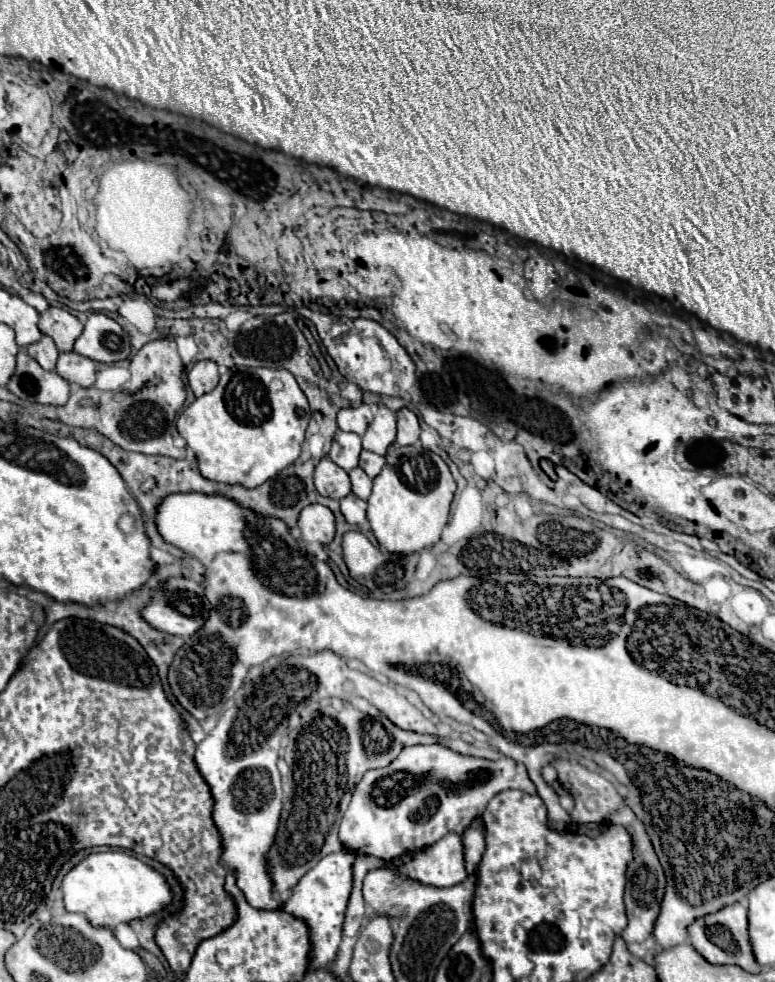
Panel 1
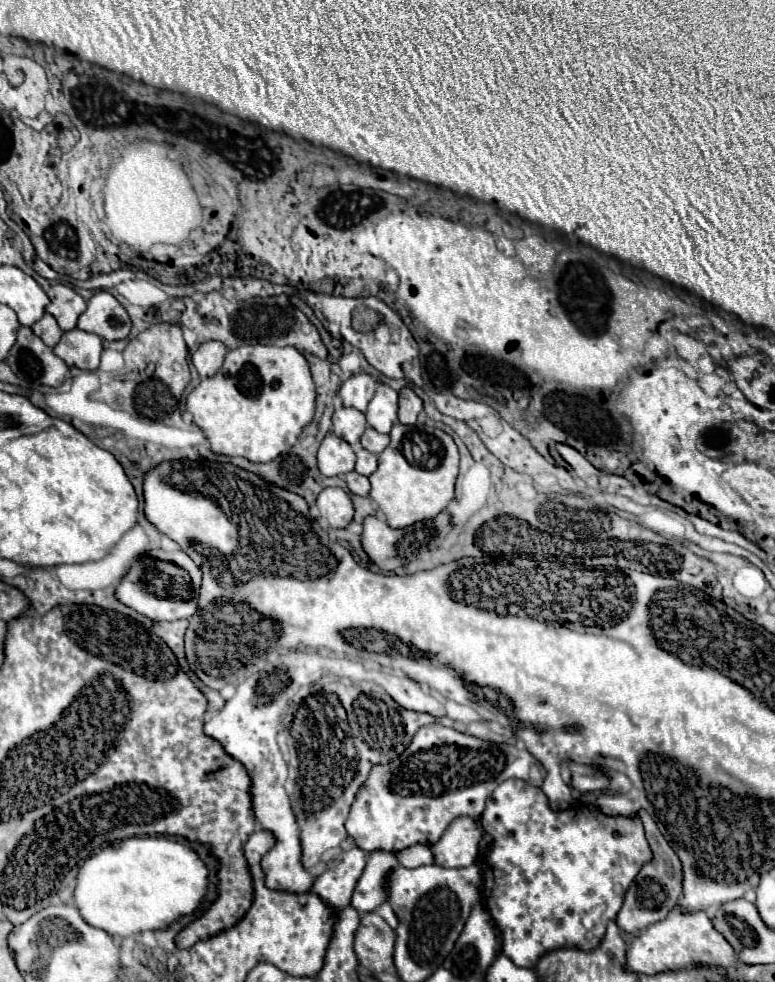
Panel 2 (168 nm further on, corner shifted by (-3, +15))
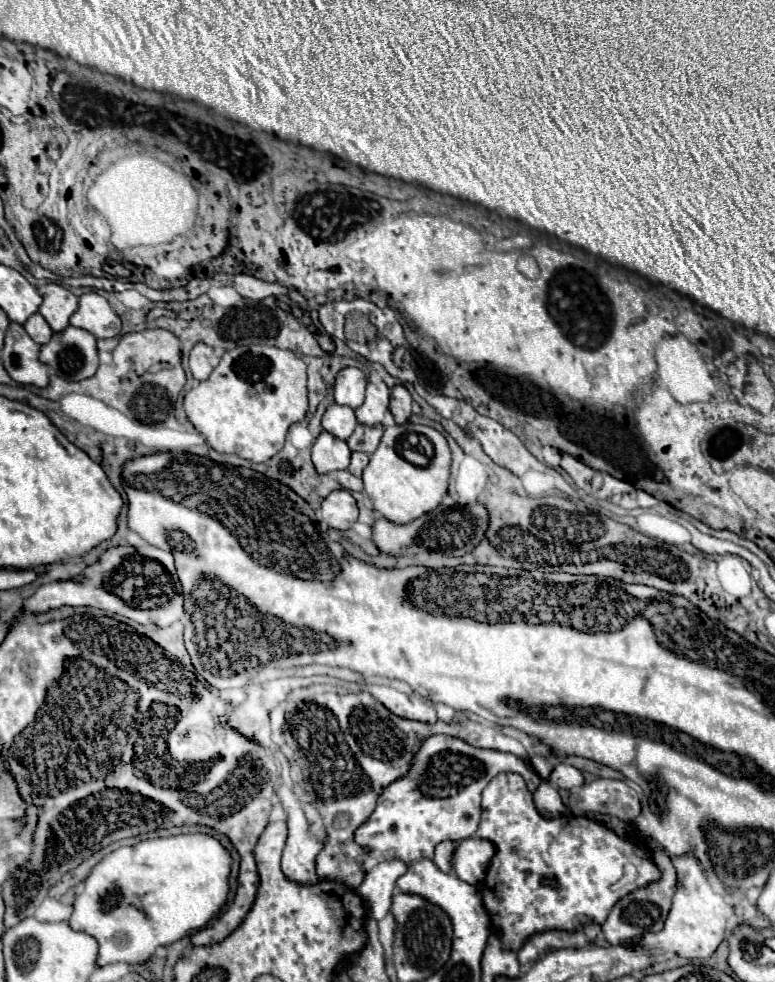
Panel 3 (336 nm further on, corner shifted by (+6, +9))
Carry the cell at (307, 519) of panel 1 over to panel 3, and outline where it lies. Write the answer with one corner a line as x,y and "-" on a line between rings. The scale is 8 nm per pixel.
344,489
332,491
322,501
322,519
332,529
338,529
338,531
350,529
352,523
358,519
358,507
354,497

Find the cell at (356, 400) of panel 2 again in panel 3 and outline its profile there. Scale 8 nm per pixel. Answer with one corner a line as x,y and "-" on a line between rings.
348,367
342,369
340,375
336,377
334,383
334,399
338,405
348,405
352,409
360,407
360,403
364,403
364,389
366,389
366,375
356,369
356,367

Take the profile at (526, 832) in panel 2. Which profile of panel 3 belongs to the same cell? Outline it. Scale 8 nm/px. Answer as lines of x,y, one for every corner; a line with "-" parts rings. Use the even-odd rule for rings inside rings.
500,773
482,791
482,819
476,835
480,839
488,839
496,847
486,879
480,885
480,893
506,951
518,951
524,945
524,939
528,939
528,935
536,935
536,931
580,931
584,923
604,923
608,911
618,899
642,885
648,885
650,881
660,879
660,871
650,861
646,845
636,845
588,817
562,815
556,819
544,819
536,811
532,793
526,789
520,775
-
626,865
636,867
634,879
624,879
-
544,879
554,879
556,885
544,885

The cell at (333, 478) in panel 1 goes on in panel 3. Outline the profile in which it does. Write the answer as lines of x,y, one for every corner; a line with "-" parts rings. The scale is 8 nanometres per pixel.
322,431
312,447
312,463
318,473
342,471
350,465
350,449
346,441

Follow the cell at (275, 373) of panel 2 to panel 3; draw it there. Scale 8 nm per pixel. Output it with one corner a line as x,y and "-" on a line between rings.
250,345
226,351
218,367
210,373
206,381
196,383
184,397
184,409
188,421
198,433
206,437
206,443
218,453
238,455
252,463
264,463
276,455
286,439
288,427
302,421
308,411
308,391
306,391
306,363
288,349

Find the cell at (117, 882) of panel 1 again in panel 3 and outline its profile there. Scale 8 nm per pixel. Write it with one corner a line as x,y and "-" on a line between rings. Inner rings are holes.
178,835
162,839
144,839
130,847
120,847
108,853
84,879
84,887
74,899
74,911
70,917
70,927
92,935
98,945
98,965
108,965
116,961
124,963
144,963
150,959
156,947
170,945
190,931
202,929
224,905
228,893
228,873
230,855
226,849
210,835
-
146,895
146,911
134,905
136,897

